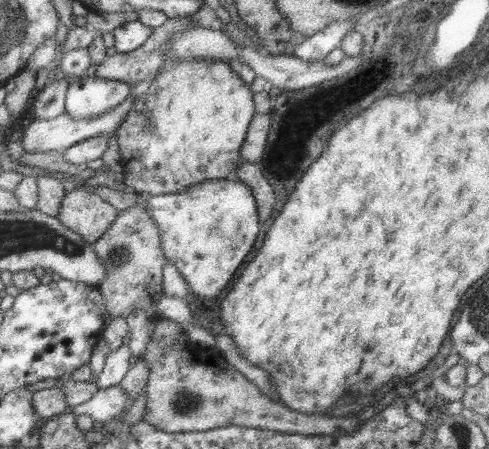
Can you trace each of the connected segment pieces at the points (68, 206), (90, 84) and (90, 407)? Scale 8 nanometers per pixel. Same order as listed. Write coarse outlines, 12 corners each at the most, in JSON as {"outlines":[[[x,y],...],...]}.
{"outlines":[[[80,185],[61,221],[95,243],[120,211]],[[100,76],[71,84],[67,113],[105,114],[129,98],[126,82]],[[120,385],[98,389],[73,409],[94,423],[120,417],[128,395]]]}

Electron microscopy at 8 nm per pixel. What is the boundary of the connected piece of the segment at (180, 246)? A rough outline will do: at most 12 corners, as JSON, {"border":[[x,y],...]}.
{"border":[[234,176],[138,193],[202,298],[228,286],[260,218]]}

